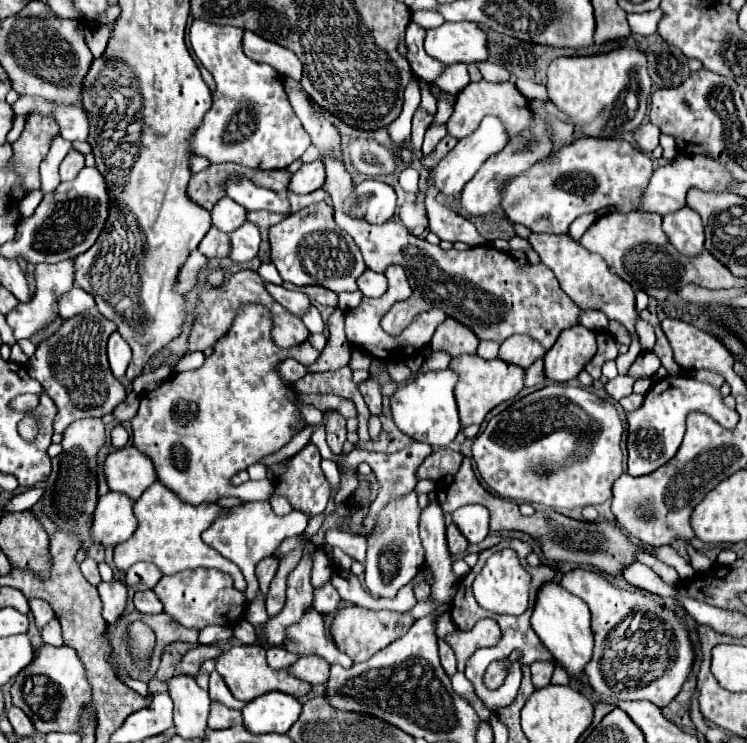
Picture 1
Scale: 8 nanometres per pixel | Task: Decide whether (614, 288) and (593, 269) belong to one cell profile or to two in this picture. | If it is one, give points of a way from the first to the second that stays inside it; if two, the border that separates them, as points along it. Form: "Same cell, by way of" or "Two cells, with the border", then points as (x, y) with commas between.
Same cell, by way of (606, 277)

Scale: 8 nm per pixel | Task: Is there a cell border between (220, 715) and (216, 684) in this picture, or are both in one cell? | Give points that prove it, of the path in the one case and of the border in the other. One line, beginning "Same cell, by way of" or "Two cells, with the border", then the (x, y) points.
Two cells, with the border (211, 702), (217, 702), (223, 704), (224, 706), (229, 706), (235, 709), (242, 709)

